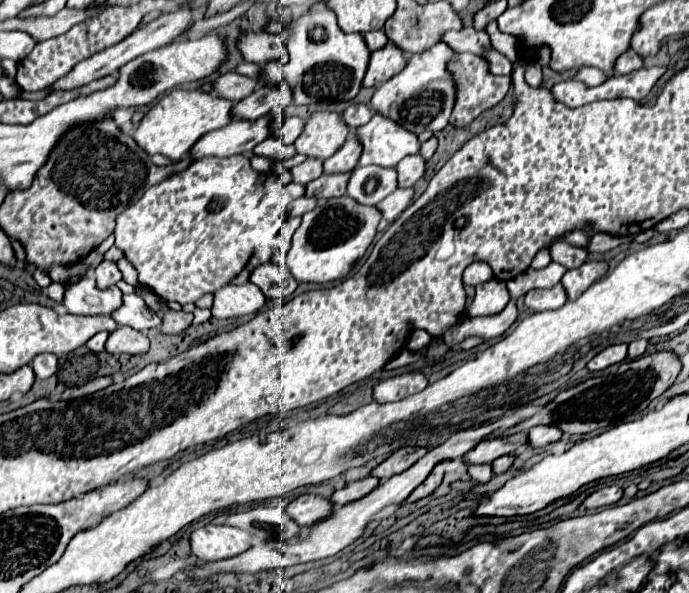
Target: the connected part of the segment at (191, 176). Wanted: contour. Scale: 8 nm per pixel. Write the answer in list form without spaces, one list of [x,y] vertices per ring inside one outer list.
[[[203,157],[193,161],[187,169],[147,189],[137,203],[119,213],[115,227],[115,245],[137,269],[141,285],[149,287],[167,301],[177,301],[181,305],[195,303],[201,295],[217,291],[241,273],[255,249],[255,243],[259,241],[259,231],[275,227],[277,219],[281,225],[287,219],[289,203],[291,197],[287,195],[283,185],[269,181],[269,175],[265,173],[257,173],[249,165],[247,157]]]

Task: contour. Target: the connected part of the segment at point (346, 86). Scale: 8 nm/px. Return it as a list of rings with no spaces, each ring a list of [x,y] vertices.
[[[317,1],[297,19],[289,21],[285,29],[291,33],[289,39],[295,53],[289,53],[287,63],[269,61],[263,65],[259,75],[263,83],[279,85],[281,81],[287,81],[293,91],[295,105],[327,105],[335,101],[349,101],[359,93],[371,53],[361,35],[347,35],[339,29],[331,7],[327,7],[323,1]]]

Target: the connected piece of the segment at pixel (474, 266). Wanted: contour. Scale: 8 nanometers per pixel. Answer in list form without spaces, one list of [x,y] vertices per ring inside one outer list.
[[[471,263],[463,273],[463,283],[473,285],[473,287],[481,285],[481,283],[485,283],[489,279],[493,279],[493,271],[491,271],[491,267],[487,263]]]

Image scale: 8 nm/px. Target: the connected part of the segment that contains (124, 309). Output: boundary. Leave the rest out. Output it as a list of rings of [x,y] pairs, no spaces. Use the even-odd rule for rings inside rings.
[[[137,293],[123,295],[123,305],[119,309],[115,309],[113,319],[119,325],[127,325],[127,327],[141,329],[141,331],[161,325],[161,317],[155,311],[151,311]]]

